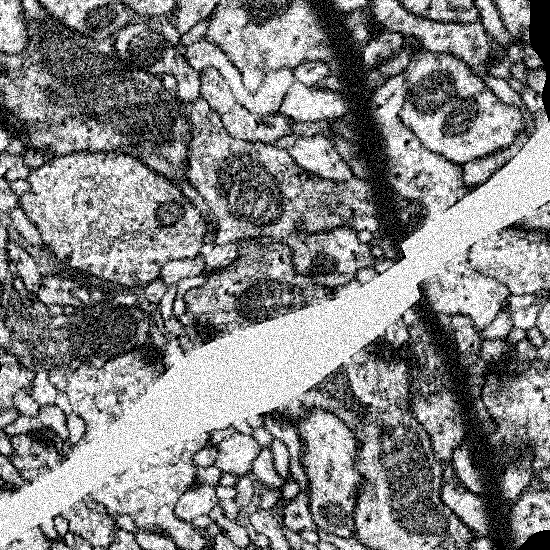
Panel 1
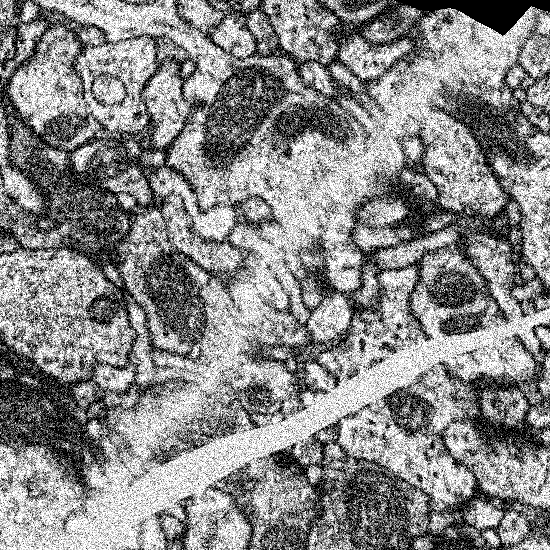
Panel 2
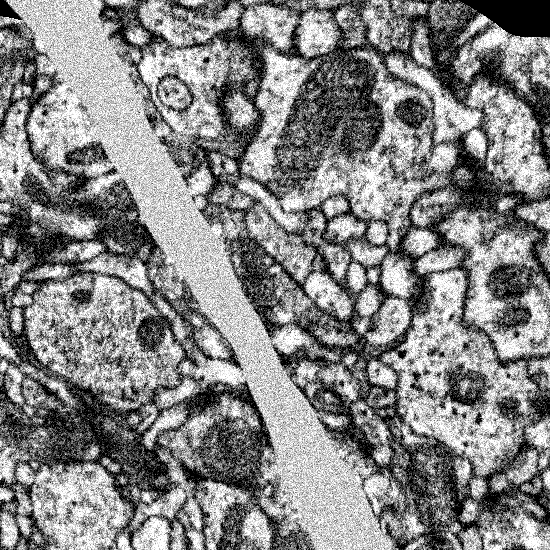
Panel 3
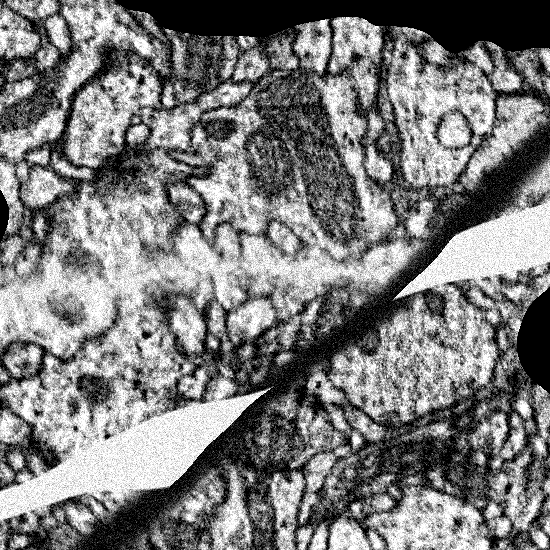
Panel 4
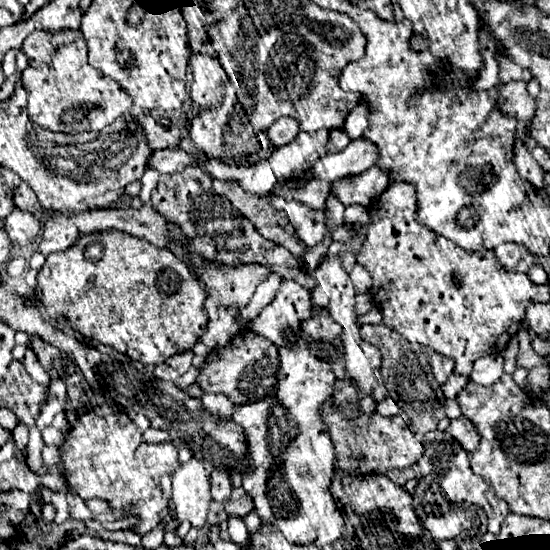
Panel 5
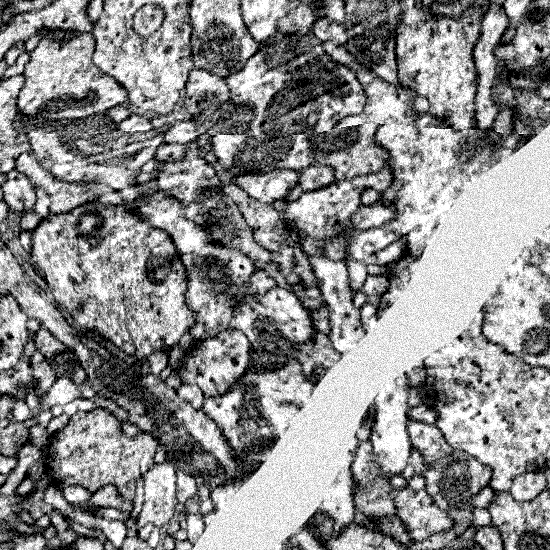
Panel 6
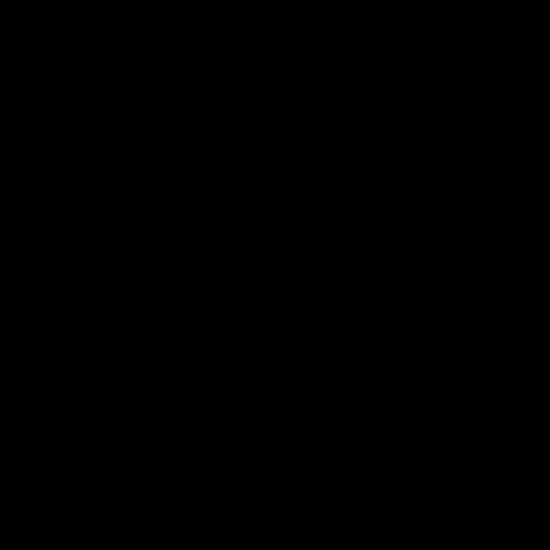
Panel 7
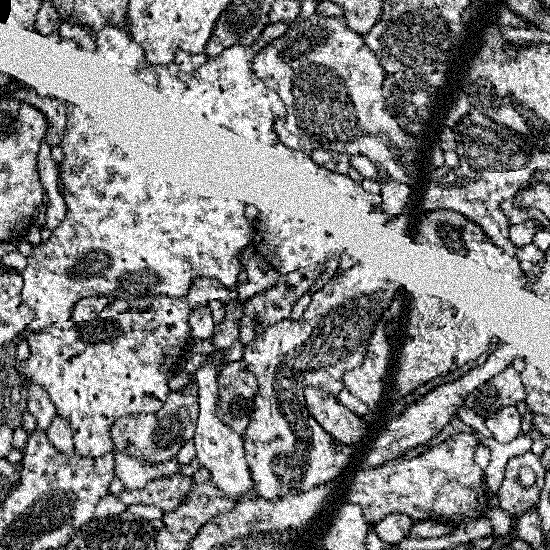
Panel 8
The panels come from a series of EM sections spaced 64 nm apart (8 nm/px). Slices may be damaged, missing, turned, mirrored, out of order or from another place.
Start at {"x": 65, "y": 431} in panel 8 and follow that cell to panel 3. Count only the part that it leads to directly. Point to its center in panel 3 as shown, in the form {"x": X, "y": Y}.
{"x": 499, "y": 484}

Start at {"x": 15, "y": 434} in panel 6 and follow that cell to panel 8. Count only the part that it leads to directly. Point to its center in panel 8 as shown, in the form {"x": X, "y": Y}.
{"x": 514, "y": 499}

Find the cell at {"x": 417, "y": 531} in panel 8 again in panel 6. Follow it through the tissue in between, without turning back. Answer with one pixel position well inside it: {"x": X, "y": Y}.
{"x": 75, "y": 494}

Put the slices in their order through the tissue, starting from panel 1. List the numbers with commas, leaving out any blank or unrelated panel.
1, 2, 3, 4, 5, 6, 8

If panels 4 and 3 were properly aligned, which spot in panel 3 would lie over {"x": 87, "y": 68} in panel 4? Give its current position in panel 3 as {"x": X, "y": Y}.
{"x": 538, "y": 86}

